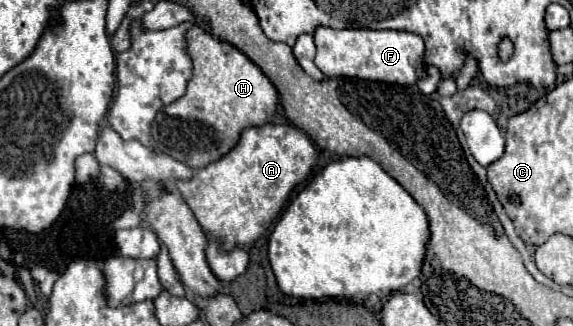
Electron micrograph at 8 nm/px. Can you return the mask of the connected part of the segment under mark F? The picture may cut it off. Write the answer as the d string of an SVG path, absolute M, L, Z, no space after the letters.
M317 27L313 31L313 39L317 45L315 65L327 77L357 77L367 81L385 81L385 83L399 83L399 85L413 85L423 75L423 39L409 31L375 31L375 29L331 29L331 27Z

